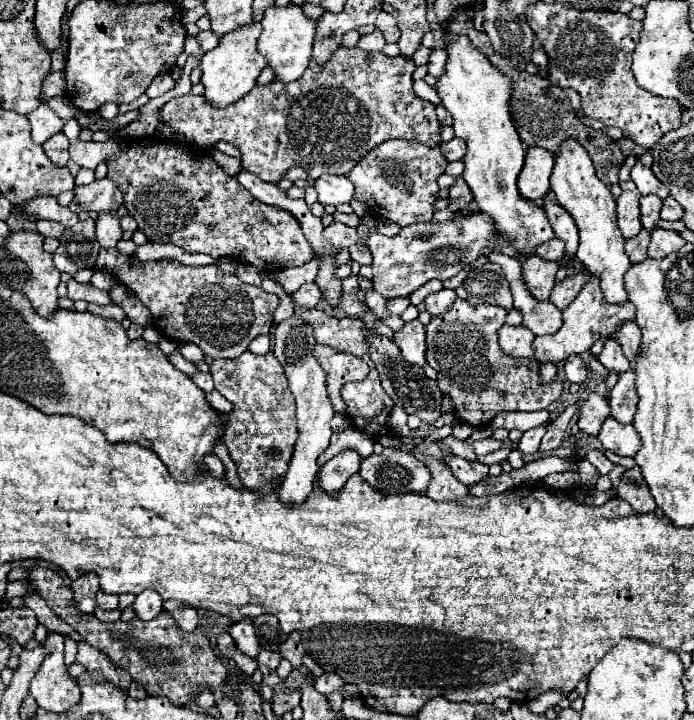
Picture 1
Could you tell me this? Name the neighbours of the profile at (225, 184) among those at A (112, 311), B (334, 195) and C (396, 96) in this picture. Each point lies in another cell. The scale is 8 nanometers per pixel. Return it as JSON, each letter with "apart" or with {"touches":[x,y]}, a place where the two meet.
{"A":"apart","B":"apart","C":{"touches":[197,146]}}

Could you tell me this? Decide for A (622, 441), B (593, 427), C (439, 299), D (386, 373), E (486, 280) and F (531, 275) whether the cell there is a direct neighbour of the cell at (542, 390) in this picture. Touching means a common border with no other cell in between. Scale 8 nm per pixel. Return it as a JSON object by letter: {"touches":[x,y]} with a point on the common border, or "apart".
{"A":"apart","B":"apart","C":{"touches":[447,309]},"D":{"touches":[439,386]},"E":{"touches":[481,304]},"F":"apart"}

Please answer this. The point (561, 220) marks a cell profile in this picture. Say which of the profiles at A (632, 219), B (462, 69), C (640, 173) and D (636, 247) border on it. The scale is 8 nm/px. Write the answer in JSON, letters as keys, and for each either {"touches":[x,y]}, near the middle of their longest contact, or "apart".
{"A":"apart","B":{"touches":[547,219]},"C":"apart","D":"apart"}

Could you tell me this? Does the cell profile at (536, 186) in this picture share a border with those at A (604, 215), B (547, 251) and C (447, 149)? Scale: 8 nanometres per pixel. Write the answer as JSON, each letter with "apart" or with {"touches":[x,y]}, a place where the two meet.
{"A":{"touches":[550,175]},"B":"apart","C":"apart"}

